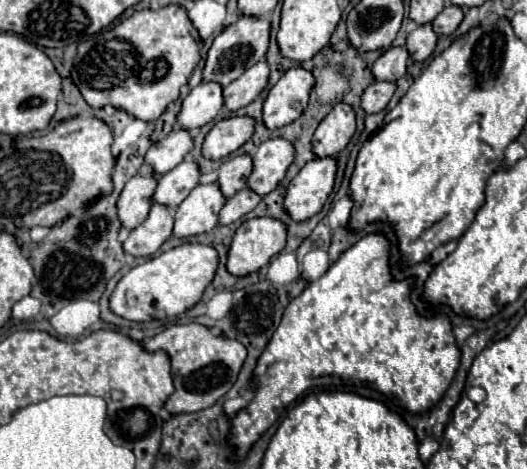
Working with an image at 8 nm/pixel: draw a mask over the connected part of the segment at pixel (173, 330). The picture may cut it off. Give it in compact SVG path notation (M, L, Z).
M199 323L187 325L171 325L165 331L157 333L149 341L143 343L143 349L153 353L157 349L167 351L171 359L171 373L173 373L173 395L165 401L165 409L171 415L179 413L195 413L215 405L237 381L237 373L247 357L245 347L227 337L215 337L207 327Z

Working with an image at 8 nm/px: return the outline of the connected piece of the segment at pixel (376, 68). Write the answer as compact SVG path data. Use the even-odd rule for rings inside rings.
M403 47L387 49L375 63L373 63L373 79L375 81L391 81L395 83L399 77L407 73L407 51Z

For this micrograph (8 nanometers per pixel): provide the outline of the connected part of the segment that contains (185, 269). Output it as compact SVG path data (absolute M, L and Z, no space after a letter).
M183 243L181 247L147 259L123 275L109 297L109 309L127 321L149 321L149 317L153 317L153 313L159 309L163 309L167 317L185 313L201 299L205 287L213 281L217 263L219 259L213 247Z

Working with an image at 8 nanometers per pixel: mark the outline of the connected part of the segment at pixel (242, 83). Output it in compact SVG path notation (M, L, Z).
M265 61L255 63L255 67L249 67L239 79L235 79L223 89L223 105L229 111L237 111L249 105L267 87L267 81L269 65Z

